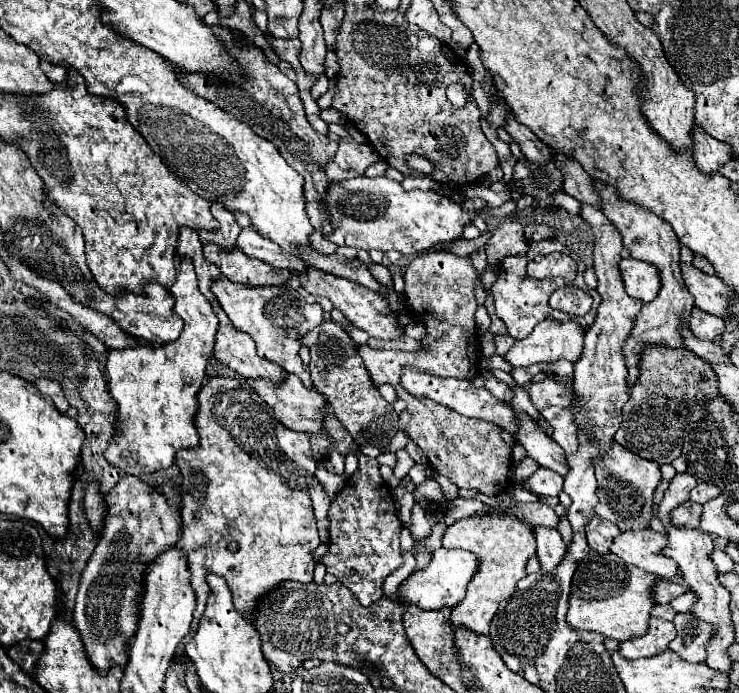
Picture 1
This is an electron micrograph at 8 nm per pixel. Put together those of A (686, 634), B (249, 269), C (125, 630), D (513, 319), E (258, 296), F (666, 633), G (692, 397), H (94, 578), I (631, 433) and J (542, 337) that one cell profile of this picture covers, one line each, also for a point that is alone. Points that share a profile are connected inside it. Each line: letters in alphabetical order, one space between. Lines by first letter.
A
B
C H
D
E
F
G I
J

